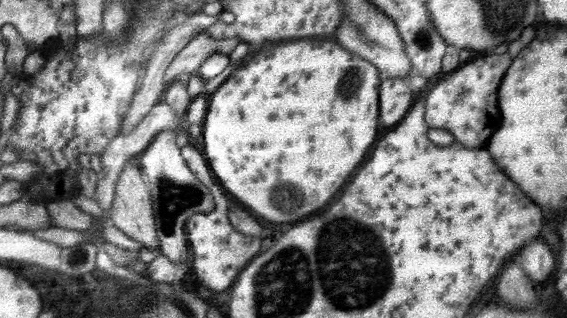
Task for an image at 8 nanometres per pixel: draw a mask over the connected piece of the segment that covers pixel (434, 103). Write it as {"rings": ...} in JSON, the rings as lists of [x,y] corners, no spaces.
{"rings":[[[492,54],[486,58],[476,58],[448,73],[440,84],[428,92],[425,100],[425,123],[429,128],[441,128],[454,136],[466,148],[484,146],[490,134],[496,130],[498,116],[497,92],[506,68],[510,66],[508,54]]]}

